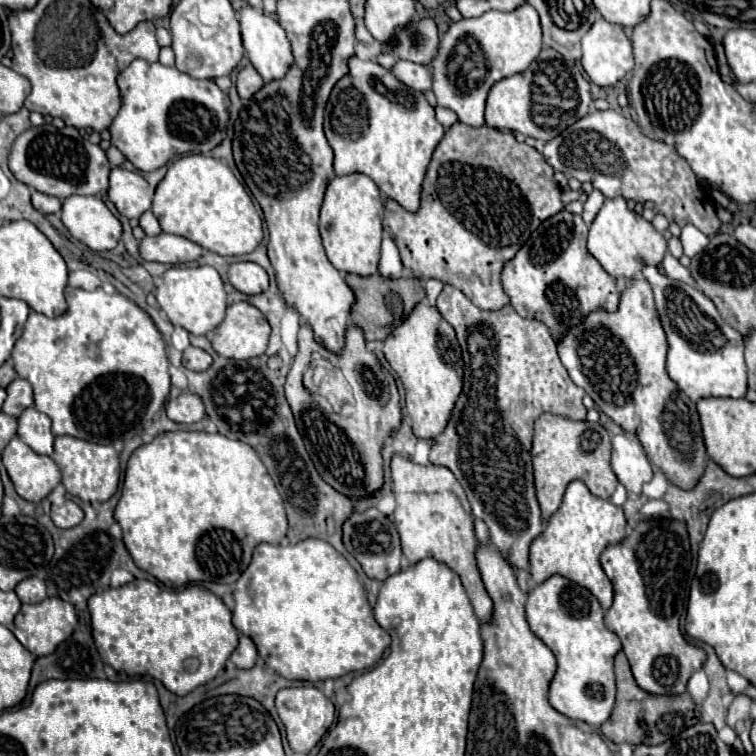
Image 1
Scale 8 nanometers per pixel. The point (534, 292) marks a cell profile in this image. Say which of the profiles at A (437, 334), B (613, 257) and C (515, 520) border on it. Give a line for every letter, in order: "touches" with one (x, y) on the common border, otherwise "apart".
A: apart
B: touches (596, 258)
C: touches (534, 319)

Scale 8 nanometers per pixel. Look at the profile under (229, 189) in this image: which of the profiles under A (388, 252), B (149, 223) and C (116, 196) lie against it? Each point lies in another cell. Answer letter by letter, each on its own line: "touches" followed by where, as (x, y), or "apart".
A: apart
B: touches (157, 219)
C: touches (151, 199)

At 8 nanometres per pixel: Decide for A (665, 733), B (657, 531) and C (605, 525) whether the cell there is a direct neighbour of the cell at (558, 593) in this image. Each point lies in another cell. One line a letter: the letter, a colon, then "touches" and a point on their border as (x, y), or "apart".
A: touches (615, 689)
B: touches (612, 630)
C: touches (577, 585)

